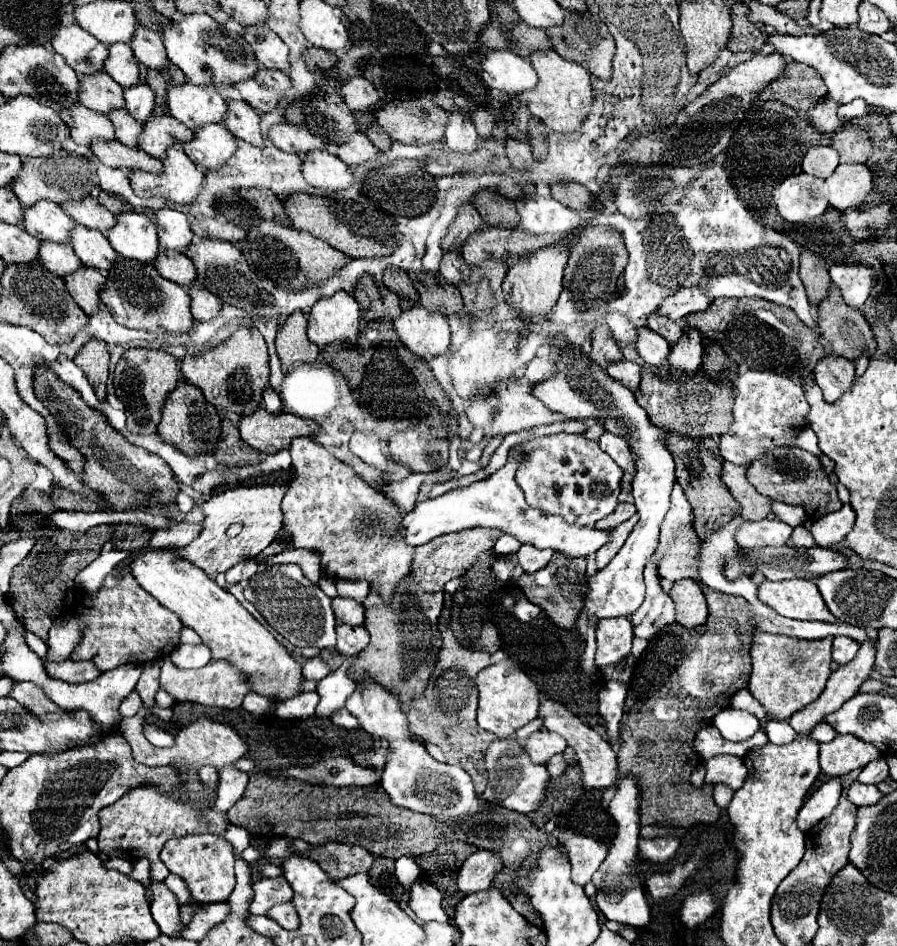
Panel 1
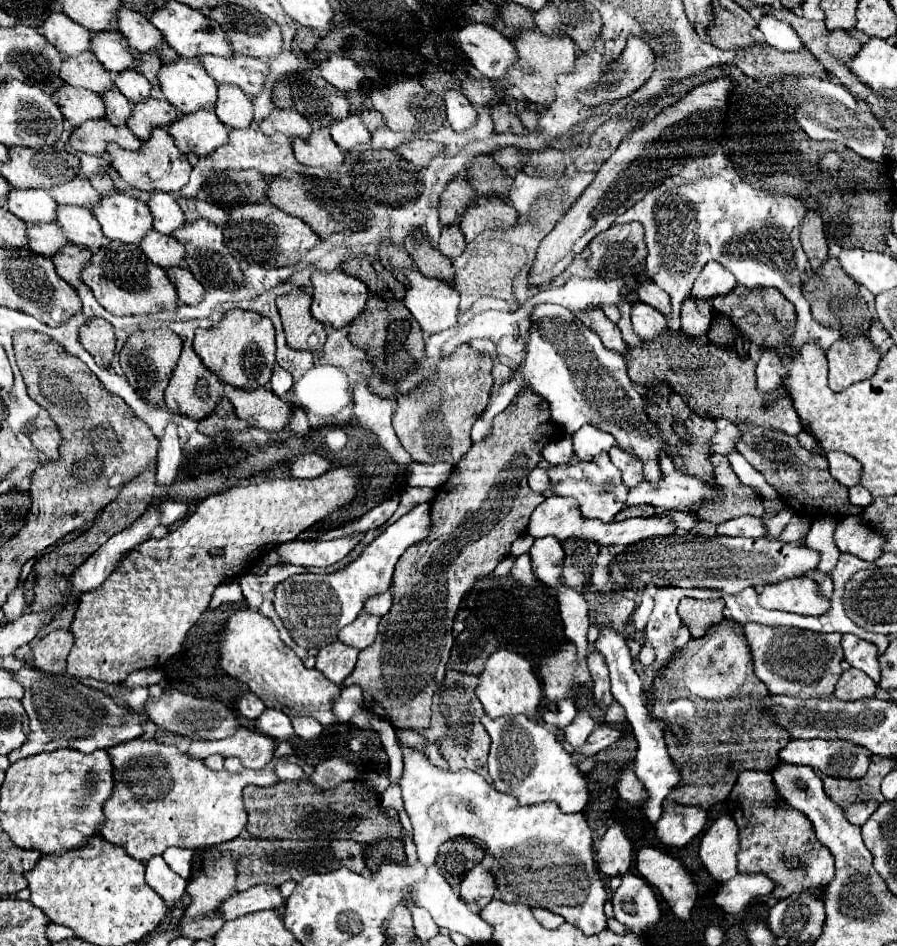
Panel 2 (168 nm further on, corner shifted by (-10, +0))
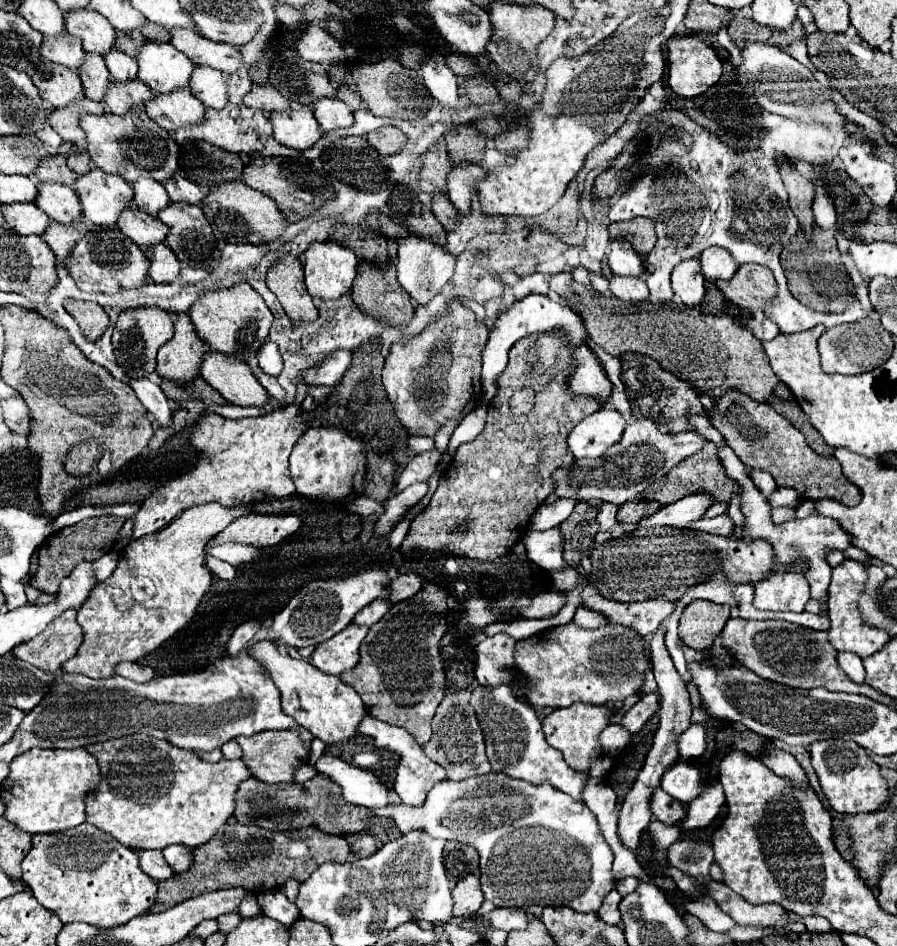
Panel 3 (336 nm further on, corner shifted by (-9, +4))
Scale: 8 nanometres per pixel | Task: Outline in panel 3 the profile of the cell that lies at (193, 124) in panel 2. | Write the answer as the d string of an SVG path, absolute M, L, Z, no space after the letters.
M176 90L174 94L156 94L154 102L146 102L146 114L164 130L174 132L184 126L204 124L204 104L192 96L190 90Z

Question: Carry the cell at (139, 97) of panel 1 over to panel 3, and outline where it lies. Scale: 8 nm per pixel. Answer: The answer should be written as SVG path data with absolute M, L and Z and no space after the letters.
M112 50L110 54L106 54L104 62L116 82L130 82L130 80L136 80L136 76L138 76L136 60L118 50Z

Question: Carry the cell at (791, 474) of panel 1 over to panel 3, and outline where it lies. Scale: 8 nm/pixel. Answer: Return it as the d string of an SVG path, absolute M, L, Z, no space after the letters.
M730 392L714 402L712 424L726 436L728 446L738 454L738 458L750 466L770 472L778 486L794 488L800 498L806 500L838 500L844 506L856 506L862 500L862 492L842 474L836 458L824 458L816 454L804 440L802 432L796 430L786 418L782 418L772 406L760 404L746 398L746 394Z

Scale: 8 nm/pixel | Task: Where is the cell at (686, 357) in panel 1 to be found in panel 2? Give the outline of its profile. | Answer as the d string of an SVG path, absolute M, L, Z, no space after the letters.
M687 296L681 306L681 330L689 336L703 336L709 330L713 312L711 302L699 302L697 298Z

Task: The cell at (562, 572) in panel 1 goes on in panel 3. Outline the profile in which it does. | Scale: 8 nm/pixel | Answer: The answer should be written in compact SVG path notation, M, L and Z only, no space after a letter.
M578 502L574 514L560 526L566 548L568 566L580 562L580 554L574 554L574 548L594 548L594 536L600 530L596 522L596 508L586 502Z

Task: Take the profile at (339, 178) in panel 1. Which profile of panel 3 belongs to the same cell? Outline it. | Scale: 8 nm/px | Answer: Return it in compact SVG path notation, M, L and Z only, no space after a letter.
M292 108L288 112L270 114L270 120L274 126L276 140L282 146L294 148L298 152L312 148L322 138L322 130L308 108L298 108L298 110Z

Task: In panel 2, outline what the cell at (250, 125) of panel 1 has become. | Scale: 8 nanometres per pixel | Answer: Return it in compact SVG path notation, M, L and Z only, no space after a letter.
M219 84L215 114L227 128L247 128L253 122L253 102L237 86Z

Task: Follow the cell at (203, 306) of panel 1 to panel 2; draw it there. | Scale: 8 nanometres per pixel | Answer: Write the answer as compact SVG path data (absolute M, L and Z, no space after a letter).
M173 266L171 270L167 270L167 276L171 278L171 282L175 282L181 304L197 304L201 300L205 288L195 280L195 276L187 268Z

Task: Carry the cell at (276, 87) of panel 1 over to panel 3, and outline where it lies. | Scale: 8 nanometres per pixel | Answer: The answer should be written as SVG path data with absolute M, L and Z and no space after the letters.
M170 30L172 44L182 54L186 54L194 64L204 64L216 68L224 74L236 74L242 64L242 54L230 44L218 44L192 30Z

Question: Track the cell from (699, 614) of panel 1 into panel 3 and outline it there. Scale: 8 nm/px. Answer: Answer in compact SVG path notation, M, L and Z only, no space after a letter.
M692 600L678 624L678 634L686 646L696 650L708 650L714 638L722 632L726 620L730 618L730 606L714 604L708 600Z

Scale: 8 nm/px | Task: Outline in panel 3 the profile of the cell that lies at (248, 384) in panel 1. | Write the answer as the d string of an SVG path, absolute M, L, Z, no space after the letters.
M246 282L228 290L204 292L202 298L192 306L190 318L198 338L204 340L212 352L222 352L242 362L248 362L252 356L260 352L260 348L268 340L274 322L274 316L264 304L262 296Z

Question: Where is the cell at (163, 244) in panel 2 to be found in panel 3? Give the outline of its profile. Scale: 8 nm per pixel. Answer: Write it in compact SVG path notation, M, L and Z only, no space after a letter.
M136 206L134 210L126 210L126 214L122 214L118 226L140 248L148 248L158 242L164 242L170 232L166 224L162 224L156 218L150 218L150 214L142 214L142 210L138 210Z

